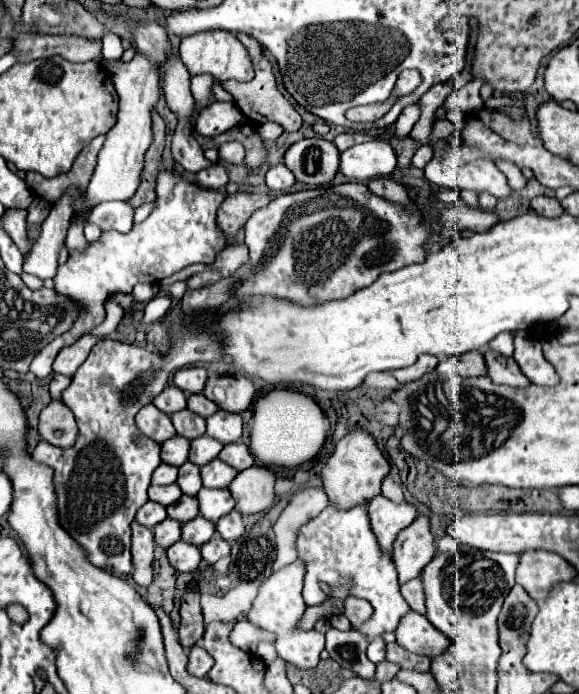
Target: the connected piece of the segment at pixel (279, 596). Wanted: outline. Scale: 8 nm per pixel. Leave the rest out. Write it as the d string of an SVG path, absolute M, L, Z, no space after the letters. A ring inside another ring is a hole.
M301 561L291 563L289 567L273 573L259 589L259 595L249 611L249 621L253 625L259 625L275 635L275 649L281 659L287 663L299 667L299 669L313 669L319 663L319 653L325 647L325 635L317 631L303 631L299 627L299 621L307 609L301 589L303 589L303 575L305 567Z

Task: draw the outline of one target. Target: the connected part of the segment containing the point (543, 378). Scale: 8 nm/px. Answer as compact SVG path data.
M517 331L513 335L513 343L513 359L519 363L523 375L527 375L531 383L543 387L555 387L559 383L555 367L541 353L541 341L531 337L529 331Z

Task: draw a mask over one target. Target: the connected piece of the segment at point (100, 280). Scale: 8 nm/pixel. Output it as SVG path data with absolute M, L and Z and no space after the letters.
M161 159L159 163L155 193L159 197L151 215L143 223L133 225L133 229L125 235L117 231L103 233L99 241L91 243L89 249L83 253L81 269L73 269L73 273L69 269L69 281L67 277L59 281L59 273L63 273L63 265L59 265L57 275L53 279L55 291L79 305L81 315L67 333L53 339L43 351L37 353L31 363L31 373L35 373L37 379L45 379L51 373L51 363L63 347L73 345L79 337L103 323L103 303L109 295L113 295L115 291L131 291L137 283L159 283L161 279L193 263L209 265L215 255L225 247L225 239L215 223L215 213L221 201L225 199L223 193L195 187L193 183L189 183L189 179L181 177L175 167L169 167L165 159Z

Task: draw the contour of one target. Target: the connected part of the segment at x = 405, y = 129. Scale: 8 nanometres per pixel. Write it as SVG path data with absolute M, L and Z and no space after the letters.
M409 105L401 115L399 119L395 121L395 139L407 139L415 121L419 119L419 105Z

